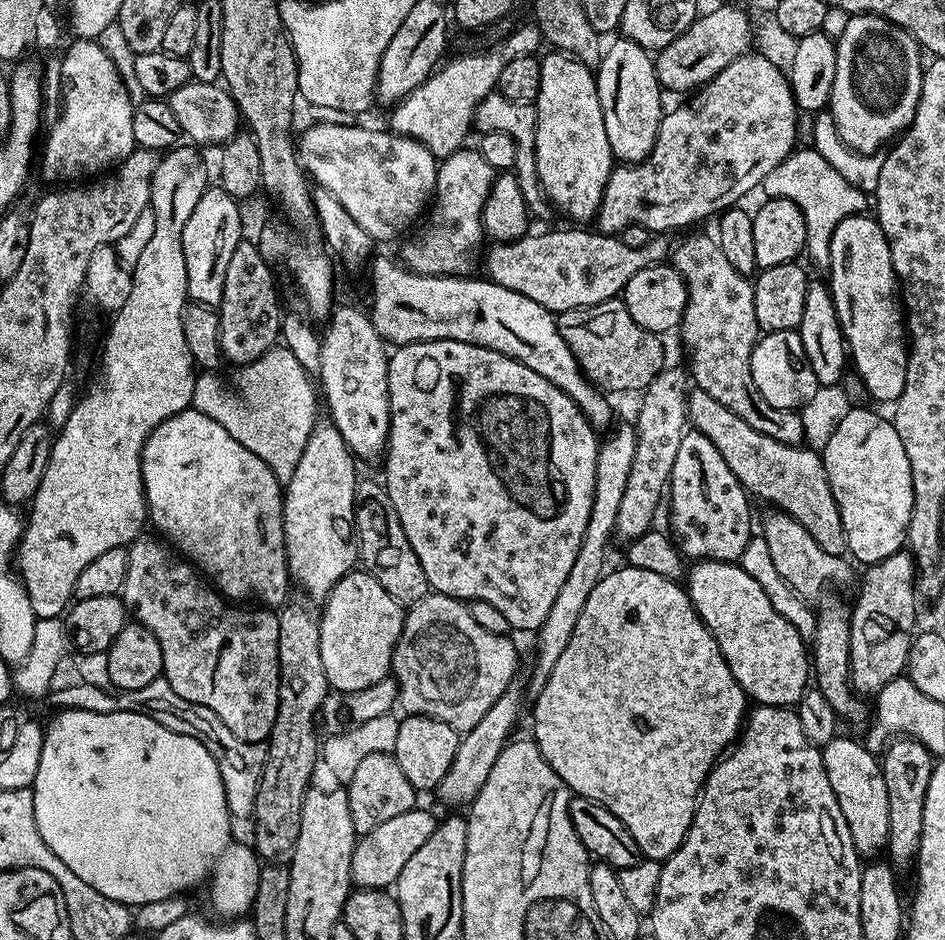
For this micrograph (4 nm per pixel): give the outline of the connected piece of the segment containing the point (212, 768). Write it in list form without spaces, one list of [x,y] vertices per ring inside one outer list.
[[[66,708],[55,714],[57,716],[52,721],[47,721],[44,729],[42,762],[38,762],[38,778],[31,787],[34,794],[34,818],[46,846],[50,846],[50,850],[54,850],[54,854],[58,854],[58,858],[62,858],[62,862],[66,862],[66,866],[70,866],[70,870],[74,870],[74,874],[82,878],[82,882],[90,882],[90,886],[94,886],[94,890],[99,890],[101,894],[106,894],[106,898],[114,898],[129,906],[158,902],[162,898],[187,893],[187,888],[194,887],[212,868],[208,900],[216,907],[217,914],[222,916],[220,918],[240,918],[251,913],[262,864],[247,843],[228,844],[232,840],[234,820],[228,814],[222,778],[214,758],[210,758],[210,750],[206,750],[206,746],[202,746],[198,738],[166,730],[162,722],[154,722],[154,718],[141,712],[84,712],[80,708]]]

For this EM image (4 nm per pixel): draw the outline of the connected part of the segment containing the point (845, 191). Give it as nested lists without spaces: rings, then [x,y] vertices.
[[[811,146],[797,147],[770,174],[766,174],[762,185],[763,195],[768,198],[786,198],[802,210],[802,218],[806,218],[806,256],[809,256],[822,270],[831,262],[831,238],[834,230],[843,219],[867,213],[870,208],[869,193],[846,180]]]

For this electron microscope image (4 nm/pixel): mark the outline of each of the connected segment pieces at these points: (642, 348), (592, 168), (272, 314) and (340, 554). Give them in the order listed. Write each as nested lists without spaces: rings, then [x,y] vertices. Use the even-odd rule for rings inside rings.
[[[623,299],[566,310],[556,316],[556,325],[566,346],[570,346],[570,354],[574,354],[580,371],[605,393],[639,393],[666,367],[664,344],[660,341],[663,339],[638,326],[638,322],[630,318],[630,310],[626,310]]]
[[[552,50],[549,53],[548,57],[543,57],[540,60],[540,85],[538,86],[538,94],[534,101],[536,105],[536,169],[538,170],[538,178],[540,179],[540,186],[544,190],[545,197],[550,201],[551,207],[555,211],[557,208],[558,211],[565,212],[568,216],[573,216],[576,219],[573,221],[588,222],[600,211],[600,203],[604,197],[606,182],[610,178],[614,167],[614,157],[610,150],[610,142],[606,142],[606,122],[602,122],[602,106],[598,102],[596,78],[593,69],[587,68],[582,61],[576,60],[573,56],[568,55],[567,52]]]
[[[248,238],[240,244],[226,265],[226,286],[222,290],[220,313],[220,355],[235,366],[253,364],[262,354],[277,347],[280,340],[282,307],[276,297],[276,284],[272,281],[273,265]]]
[[[318,422],[306,442],[306,450],[302,450],[302,458],[298,458],[298,466],[294,474],[286,482],[282,495],[284,498],[284,553],[288,559],[288,574],[293,581],[298,583],[299,591],[313,601],[323,601],[330,594],[330,590],[347,572],[353,571],[358,564],[358,549],[356,546],[356,486],[358,475],[356,476],[357,461],[354,459],[353,452],[348,448],[346,441],[343,440],[342,434],[335,428],[331,422]]]

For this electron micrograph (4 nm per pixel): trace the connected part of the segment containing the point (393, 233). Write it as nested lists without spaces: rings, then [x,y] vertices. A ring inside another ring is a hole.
[[[318,122],[308,126],[301,136],[299,133],[296,142],[297,156],[307,175],[319,187],[330,190],[373,241],[380,243],[396,237],[399,239],[421,217],[435,193],[439,168],[437,157],[416,139],[388,130],[372,130],[362,127],[362,124],[352,126]]]

